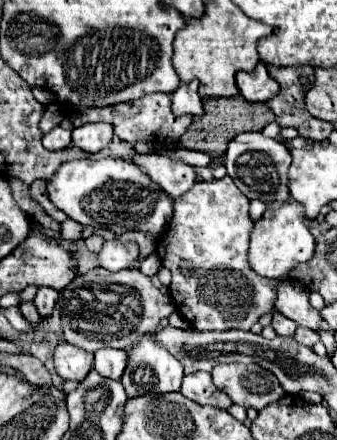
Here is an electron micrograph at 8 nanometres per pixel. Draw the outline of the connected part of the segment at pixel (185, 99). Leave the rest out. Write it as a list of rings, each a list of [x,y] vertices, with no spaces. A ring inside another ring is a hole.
[[[197,80],[181,82],[181,86],[171,94],[175,116],[203,114],[203,104],[201,104],[201,96],[197,94],[197,88],[199,88]]]

